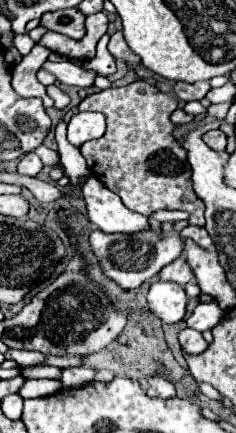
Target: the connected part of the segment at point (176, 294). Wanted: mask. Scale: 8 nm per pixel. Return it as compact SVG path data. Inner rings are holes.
M154 281L148 293L148 309L162 323L178 323L186 313L188 297L182 285Z

